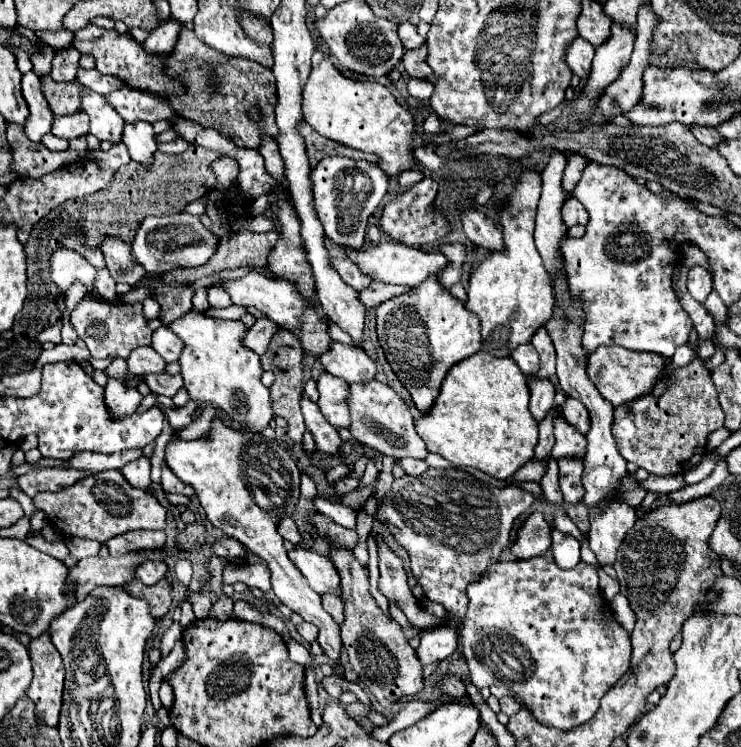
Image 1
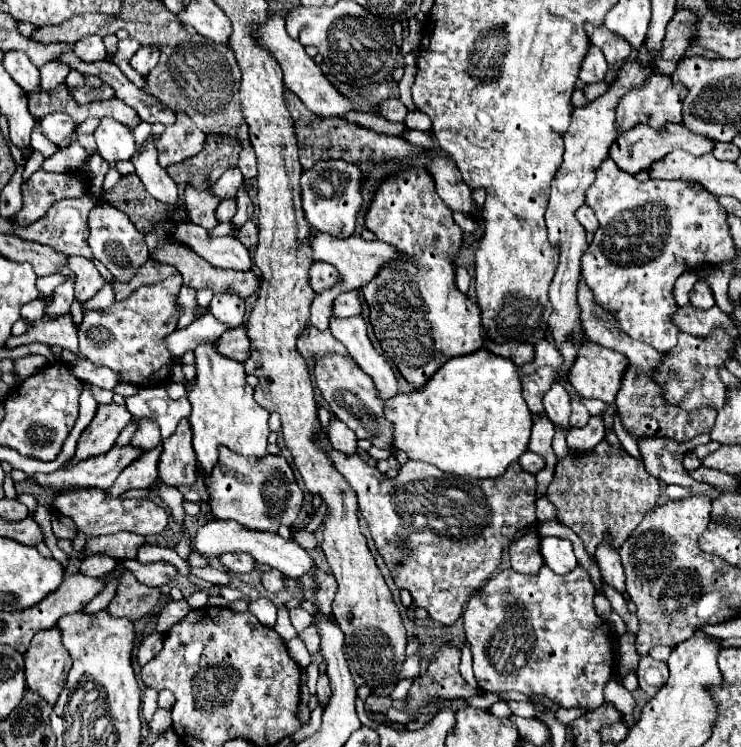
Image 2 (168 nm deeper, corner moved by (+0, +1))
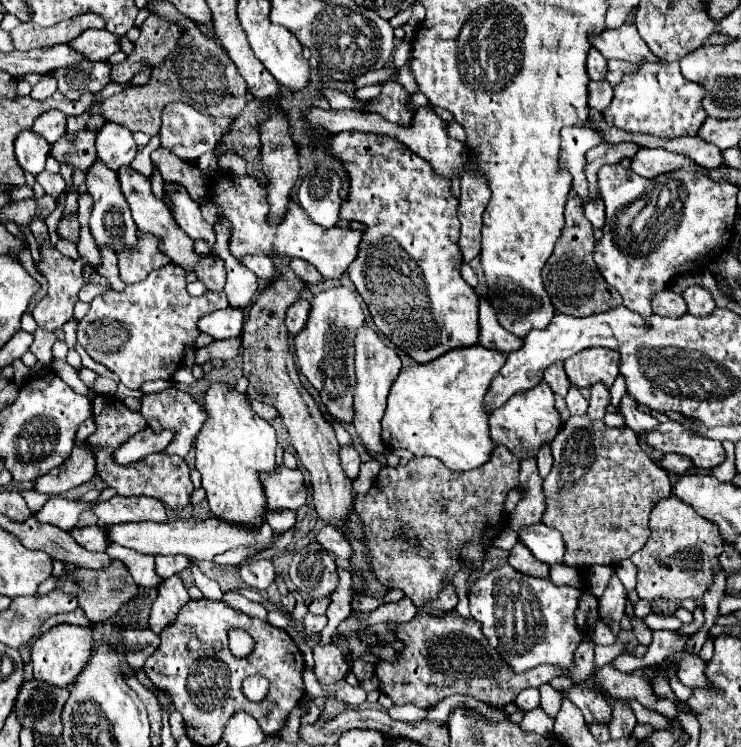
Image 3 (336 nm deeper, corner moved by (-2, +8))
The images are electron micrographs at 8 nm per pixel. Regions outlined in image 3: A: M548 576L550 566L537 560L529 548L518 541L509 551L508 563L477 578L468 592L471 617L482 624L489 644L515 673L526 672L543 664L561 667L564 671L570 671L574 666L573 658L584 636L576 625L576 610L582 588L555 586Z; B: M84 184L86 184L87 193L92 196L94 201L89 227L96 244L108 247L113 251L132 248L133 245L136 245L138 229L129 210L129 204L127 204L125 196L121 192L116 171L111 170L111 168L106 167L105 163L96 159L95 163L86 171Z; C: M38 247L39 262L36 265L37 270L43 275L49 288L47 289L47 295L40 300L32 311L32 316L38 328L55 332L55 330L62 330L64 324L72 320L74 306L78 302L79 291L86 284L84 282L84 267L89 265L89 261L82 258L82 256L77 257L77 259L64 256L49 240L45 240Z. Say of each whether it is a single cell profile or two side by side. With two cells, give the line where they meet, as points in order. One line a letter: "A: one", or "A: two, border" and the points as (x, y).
A: two, border (508, 562), (518, 571), (527, 575), (547, 577)
B: one
C: one

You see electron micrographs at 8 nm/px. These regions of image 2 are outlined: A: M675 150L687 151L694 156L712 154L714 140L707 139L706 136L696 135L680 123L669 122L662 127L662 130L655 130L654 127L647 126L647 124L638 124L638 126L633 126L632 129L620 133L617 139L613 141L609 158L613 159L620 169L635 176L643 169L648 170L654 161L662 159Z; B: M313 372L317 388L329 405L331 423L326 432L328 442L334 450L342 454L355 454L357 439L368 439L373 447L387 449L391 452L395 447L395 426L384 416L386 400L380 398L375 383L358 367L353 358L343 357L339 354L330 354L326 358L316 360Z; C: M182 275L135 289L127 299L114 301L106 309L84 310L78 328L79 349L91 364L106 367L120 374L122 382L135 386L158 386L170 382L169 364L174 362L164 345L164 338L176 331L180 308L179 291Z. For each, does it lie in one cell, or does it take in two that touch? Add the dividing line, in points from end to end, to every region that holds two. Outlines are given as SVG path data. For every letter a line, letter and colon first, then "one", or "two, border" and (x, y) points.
A: one
B: two, border (332, 415), (344, 422), (357, 438)
C: one

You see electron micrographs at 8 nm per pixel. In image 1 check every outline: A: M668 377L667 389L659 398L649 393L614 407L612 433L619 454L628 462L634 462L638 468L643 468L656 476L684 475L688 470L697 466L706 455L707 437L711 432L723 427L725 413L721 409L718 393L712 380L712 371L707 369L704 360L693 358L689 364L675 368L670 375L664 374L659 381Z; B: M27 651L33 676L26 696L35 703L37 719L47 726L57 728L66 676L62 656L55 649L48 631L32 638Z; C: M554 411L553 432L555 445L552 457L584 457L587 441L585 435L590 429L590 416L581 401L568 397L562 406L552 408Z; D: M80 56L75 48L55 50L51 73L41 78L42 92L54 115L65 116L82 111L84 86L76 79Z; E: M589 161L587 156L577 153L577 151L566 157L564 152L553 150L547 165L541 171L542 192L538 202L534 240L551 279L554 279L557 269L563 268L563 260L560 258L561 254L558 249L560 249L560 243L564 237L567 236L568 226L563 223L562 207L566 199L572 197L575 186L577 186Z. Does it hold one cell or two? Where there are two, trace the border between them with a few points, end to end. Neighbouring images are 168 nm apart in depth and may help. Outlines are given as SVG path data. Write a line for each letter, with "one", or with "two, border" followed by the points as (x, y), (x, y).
A: one
B: one
C: two, border (560, 407), (562, 416), (584, 435)
D: two, border (48, 75), (56, 81), (75, 79)
E: two, border (566, 157), (562, 170), (561, 185), (567, 197)

